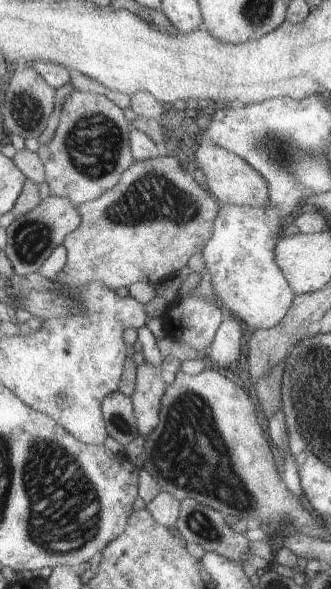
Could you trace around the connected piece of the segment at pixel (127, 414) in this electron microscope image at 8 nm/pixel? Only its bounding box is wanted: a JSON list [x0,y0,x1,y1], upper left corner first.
[101,390,140,445]

